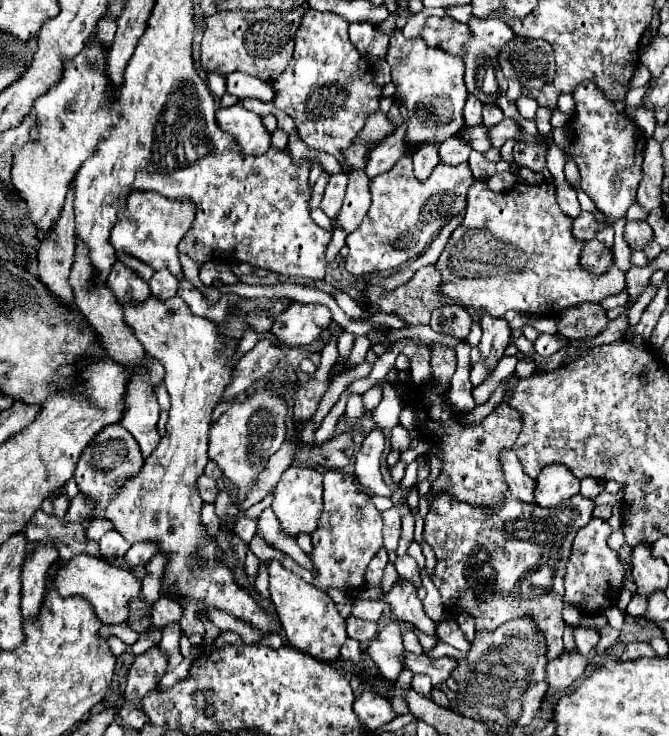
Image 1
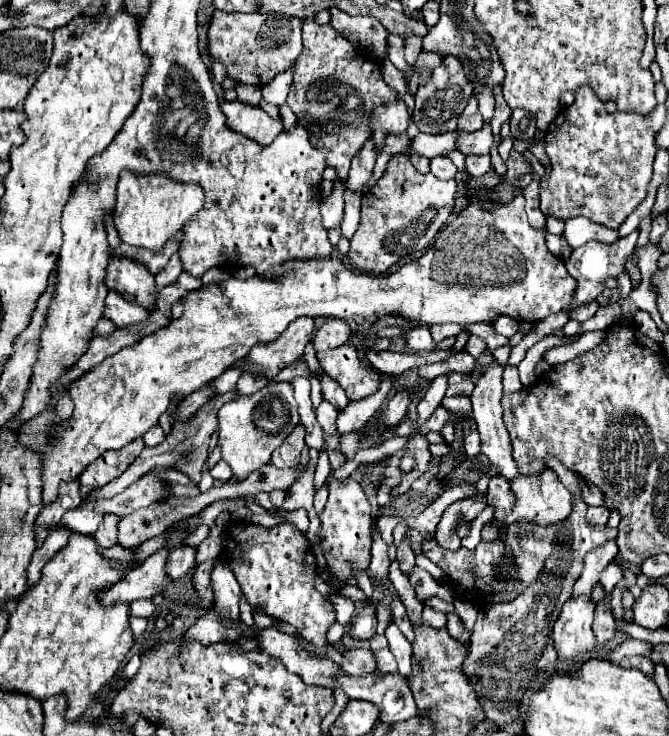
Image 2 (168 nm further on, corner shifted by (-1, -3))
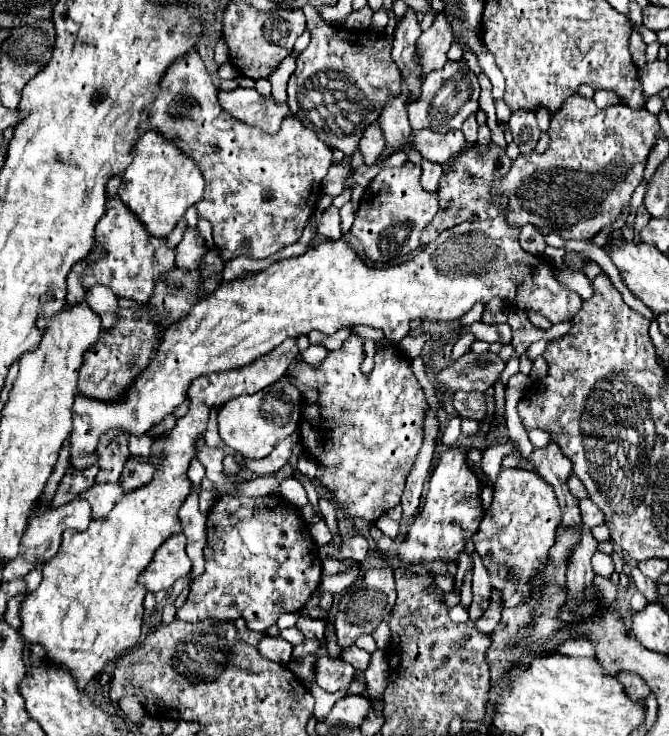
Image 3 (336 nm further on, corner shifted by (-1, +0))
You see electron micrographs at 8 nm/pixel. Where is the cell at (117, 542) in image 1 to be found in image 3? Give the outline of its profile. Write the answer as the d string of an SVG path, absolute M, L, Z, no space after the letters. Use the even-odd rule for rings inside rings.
M108 483L108 485L94 485L92 489L84 491L80 499L86 499L92 505L94 519L102 519L112 511L112 507L118 503L122 495L124 495L124 489L120 489L118 483Z

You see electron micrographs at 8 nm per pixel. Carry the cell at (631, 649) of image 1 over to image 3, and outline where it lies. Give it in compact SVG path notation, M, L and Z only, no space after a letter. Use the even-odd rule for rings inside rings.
M618 673L618 681L624 685L626 693L632 699L646 699L650 695L650 687L646 687L646 681L638 677L638 673Z

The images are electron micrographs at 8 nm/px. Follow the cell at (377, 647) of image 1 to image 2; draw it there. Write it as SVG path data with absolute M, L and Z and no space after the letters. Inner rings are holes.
M356 648L348 650L338 658L338 668L346 676L364 676L374 670L374 658L370 650Z

